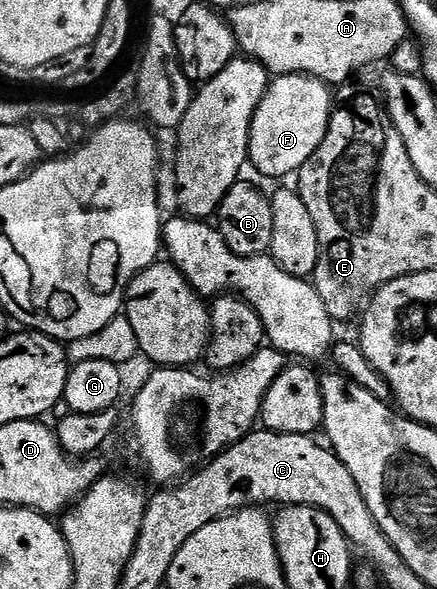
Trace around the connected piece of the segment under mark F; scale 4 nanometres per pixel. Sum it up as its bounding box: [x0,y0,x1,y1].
[247,76,333,176]

